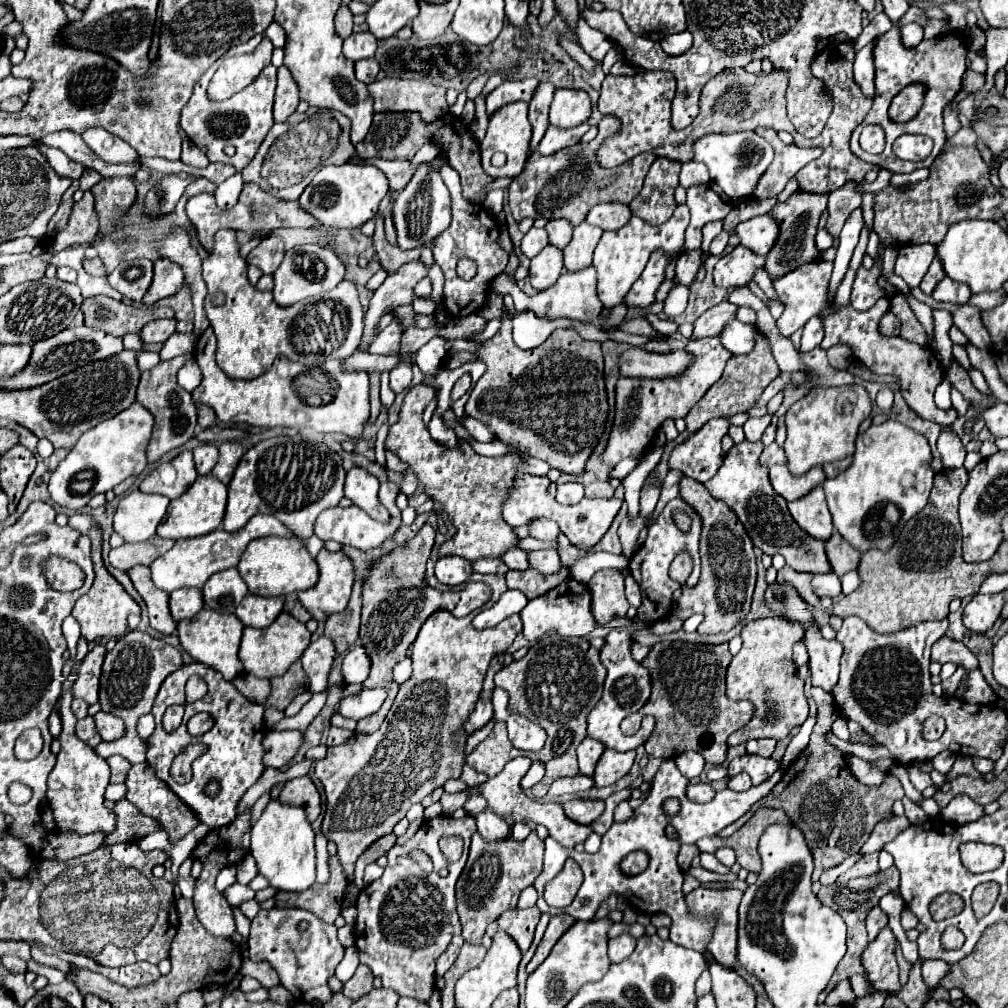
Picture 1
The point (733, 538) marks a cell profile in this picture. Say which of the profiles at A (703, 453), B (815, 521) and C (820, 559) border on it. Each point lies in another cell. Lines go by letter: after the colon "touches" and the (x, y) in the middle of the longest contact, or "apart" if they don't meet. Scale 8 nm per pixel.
A: touches (693, 478)
B: apart
C: touches (732, 511)

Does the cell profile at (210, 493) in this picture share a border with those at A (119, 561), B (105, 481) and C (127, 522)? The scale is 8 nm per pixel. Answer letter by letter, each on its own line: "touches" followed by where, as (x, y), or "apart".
A: touches (165, 537)
B: apart
C: touches (163, 517)

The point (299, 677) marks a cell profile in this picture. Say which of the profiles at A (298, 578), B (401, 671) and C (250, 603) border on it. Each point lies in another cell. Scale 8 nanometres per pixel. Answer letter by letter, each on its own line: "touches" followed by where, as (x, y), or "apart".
A: apart
B: apart
C: apart

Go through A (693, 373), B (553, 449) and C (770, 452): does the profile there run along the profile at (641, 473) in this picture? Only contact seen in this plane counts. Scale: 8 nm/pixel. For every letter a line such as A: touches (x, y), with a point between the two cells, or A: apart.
A: touches (645, 453)
B: apart
C: apart

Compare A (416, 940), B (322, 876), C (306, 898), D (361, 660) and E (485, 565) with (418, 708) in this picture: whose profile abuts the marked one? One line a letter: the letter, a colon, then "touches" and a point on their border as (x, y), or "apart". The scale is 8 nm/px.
A: touches (356, 898)
B: touches (324, 835)
C: touches (344, 875)
D: apart
E: touches (492, 573)

